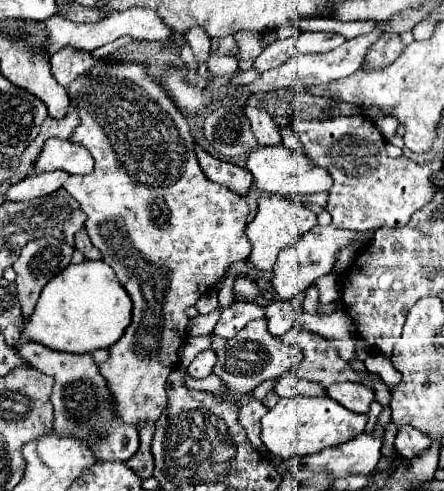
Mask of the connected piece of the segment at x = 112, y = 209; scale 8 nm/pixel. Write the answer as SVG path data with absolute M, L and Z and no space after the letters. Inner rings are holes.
M114 53L112 57L116 57L116 61L122 61L120 65L106 65L106 67L100 67L100 69L94 69L82 77L78 77L70 89L68 89L68 95L70 99L76 103L78 107L78 115L80 115L80 127L72 133L70 141L74 143L80 143L84 145L94 161L96 161L96 167L94 167L94 173L92 175L72 175L66 179L66 185L64 189L80 203L80 209L86 213L86 231L88 231L88 237L92 241L92 245L96 249L100 249L102 253L102 261L106 265L110 265L114 269L114 273L118 275L120 283L124 285L124 289L128 291L130 299L132 299L132 323L128 325L128 329L124 331L124 335L110 347L110 357L100 363L100 375L106 379L106 385L110 387L110 395L112 395L112 413L118 421L126 423L126 425L134 425L136 429L140 429L140 425L156 425L158 417L162 415L162 411L166 409L168 405L168 397L166 397L166 379L170 375L170 371L178 365L178 349L180 345L186 341L186 327L188 327L188 317L186 317L186 307L194 305L202 295L206 295L208 291L212 291L212 287L216 285L218 277L222 277L226 273L226 269L234 263L234 261L240 261L240 259L246 259L250 255L250 241L244 233L246 229L246 217L248 217L248 205L244 201L244 197L236 195L234 191L222 187L222 185L216 185L212 181L208 181L196 161L196 155L194 155L194 139L190 135L190 129L188 129L188 123L186 119L182 117L182 113L174 107L174 103L170 101L170 97L160 89L160 85L150 77L146 75L146 71L136 65L132 59L128 59L128 55L124 53Z

